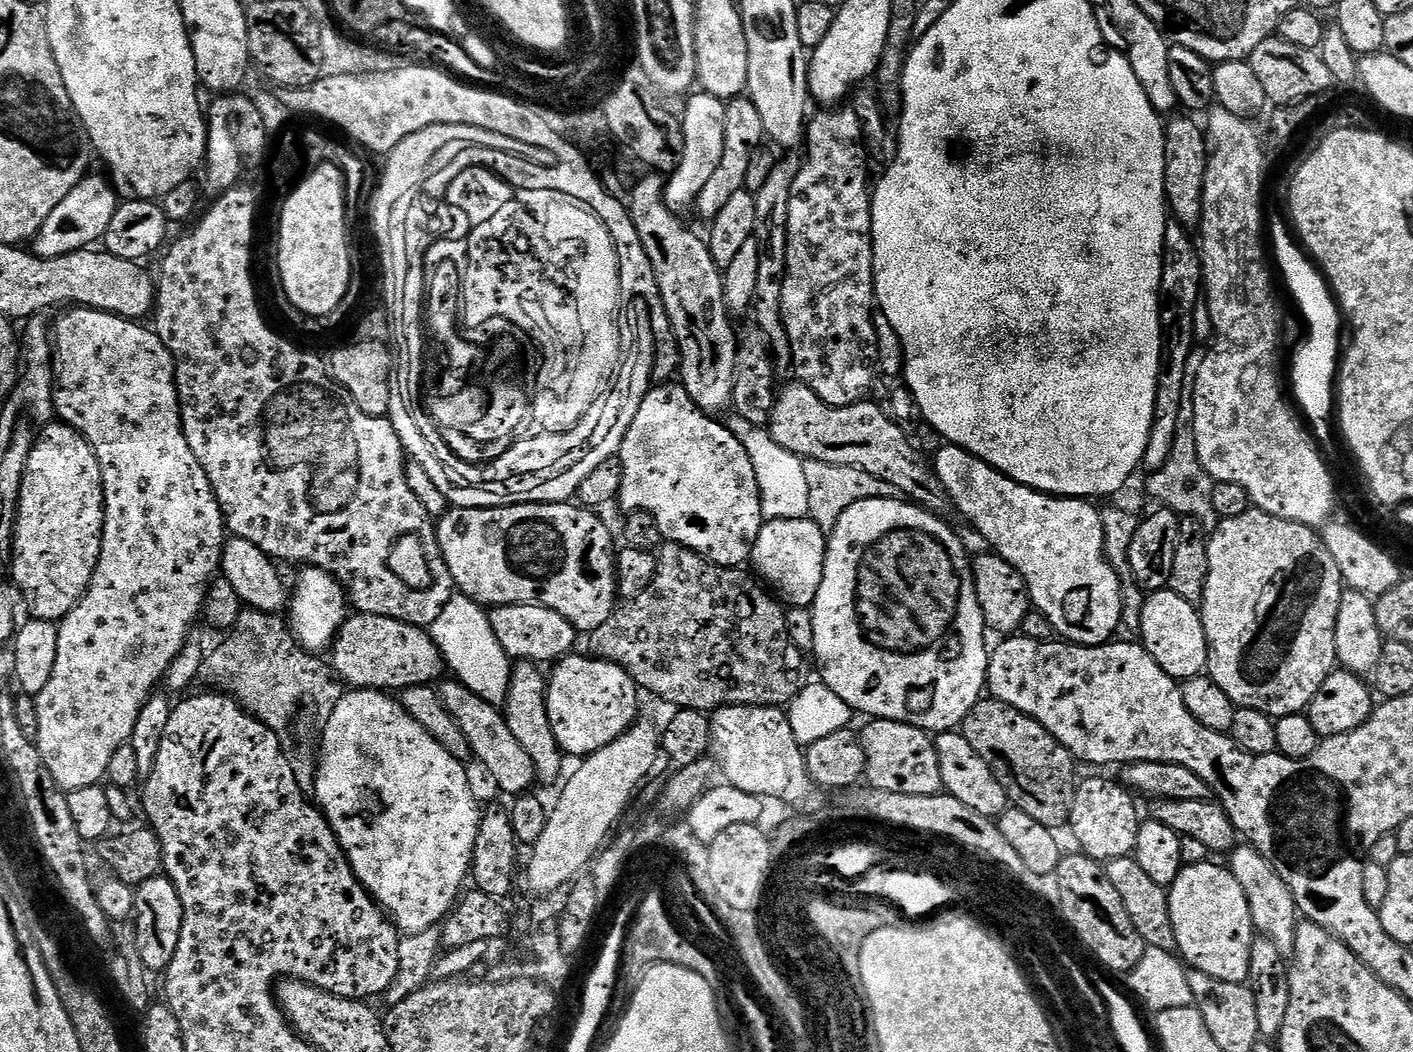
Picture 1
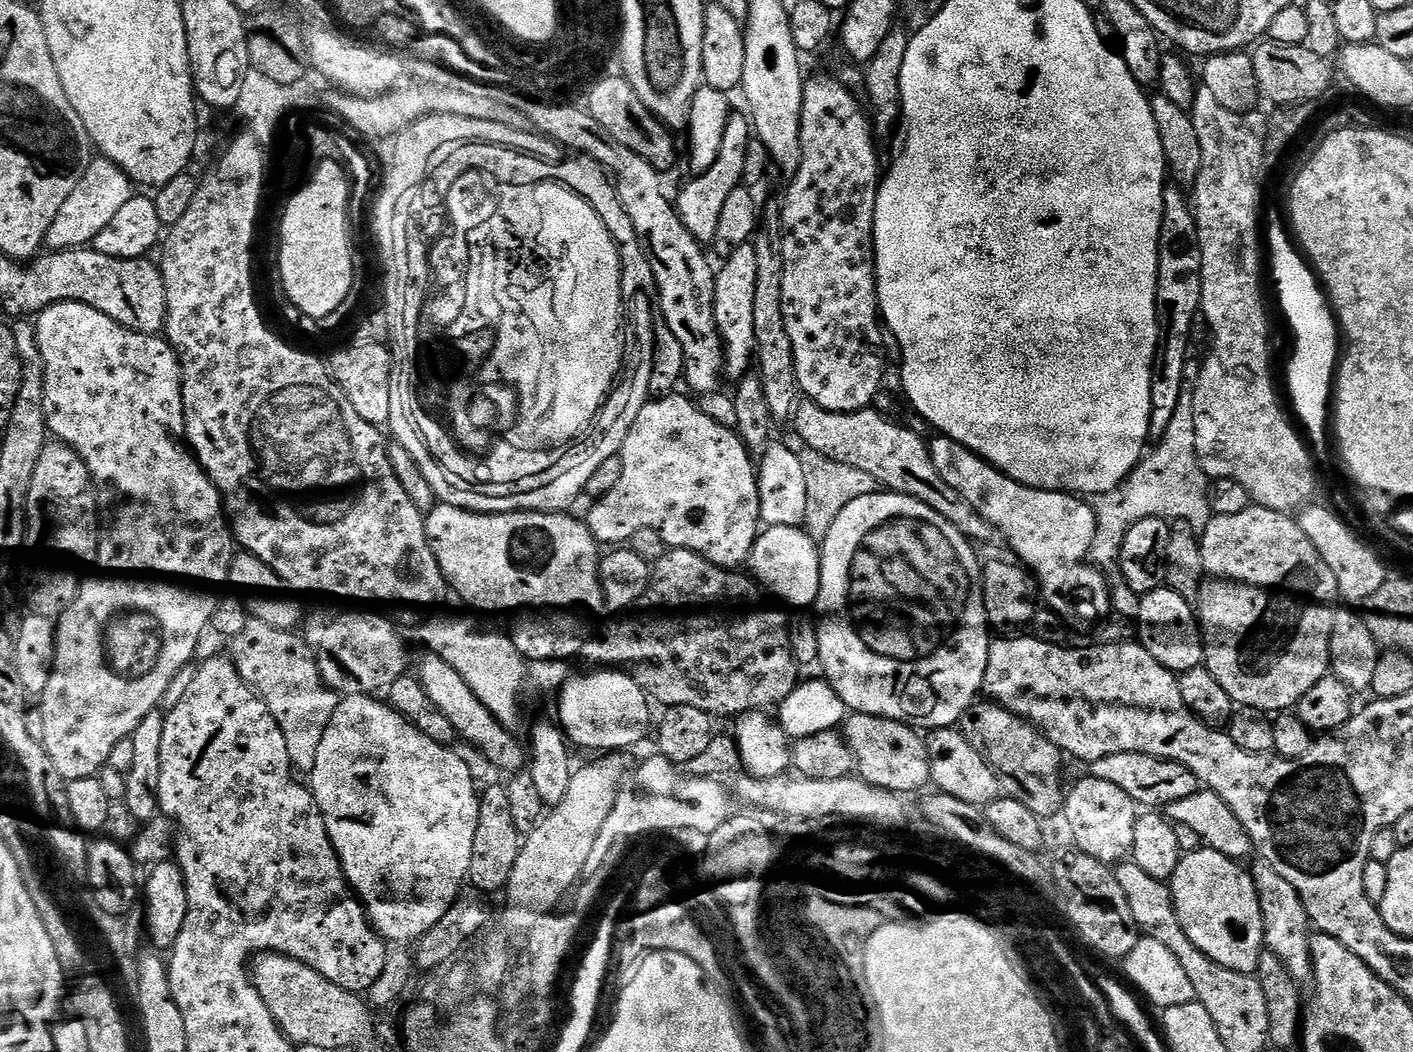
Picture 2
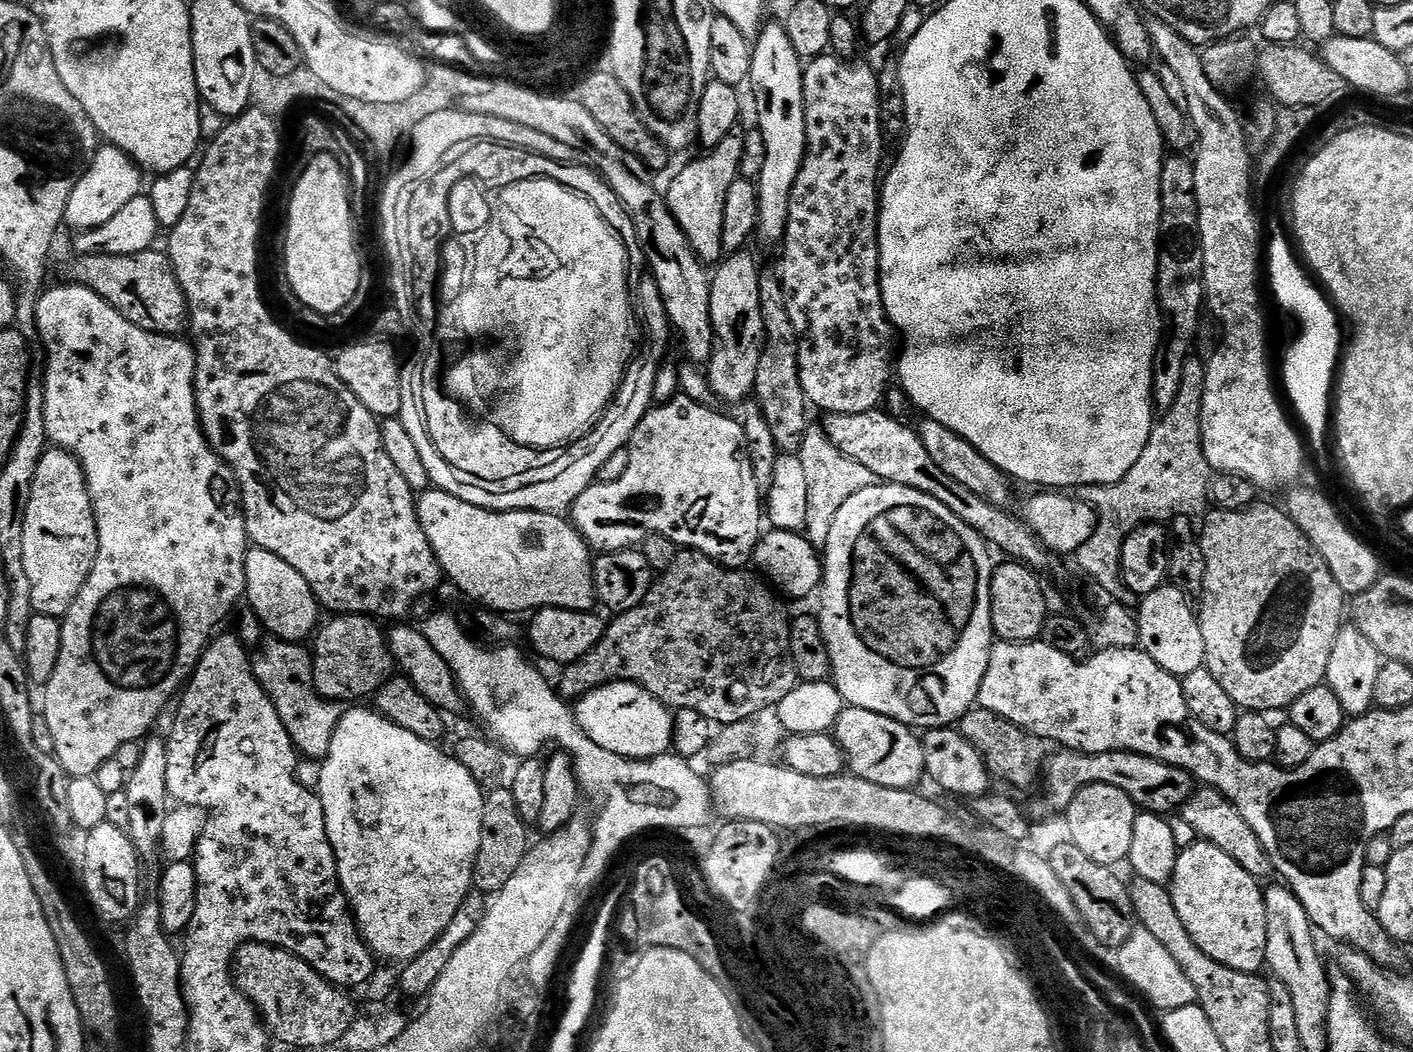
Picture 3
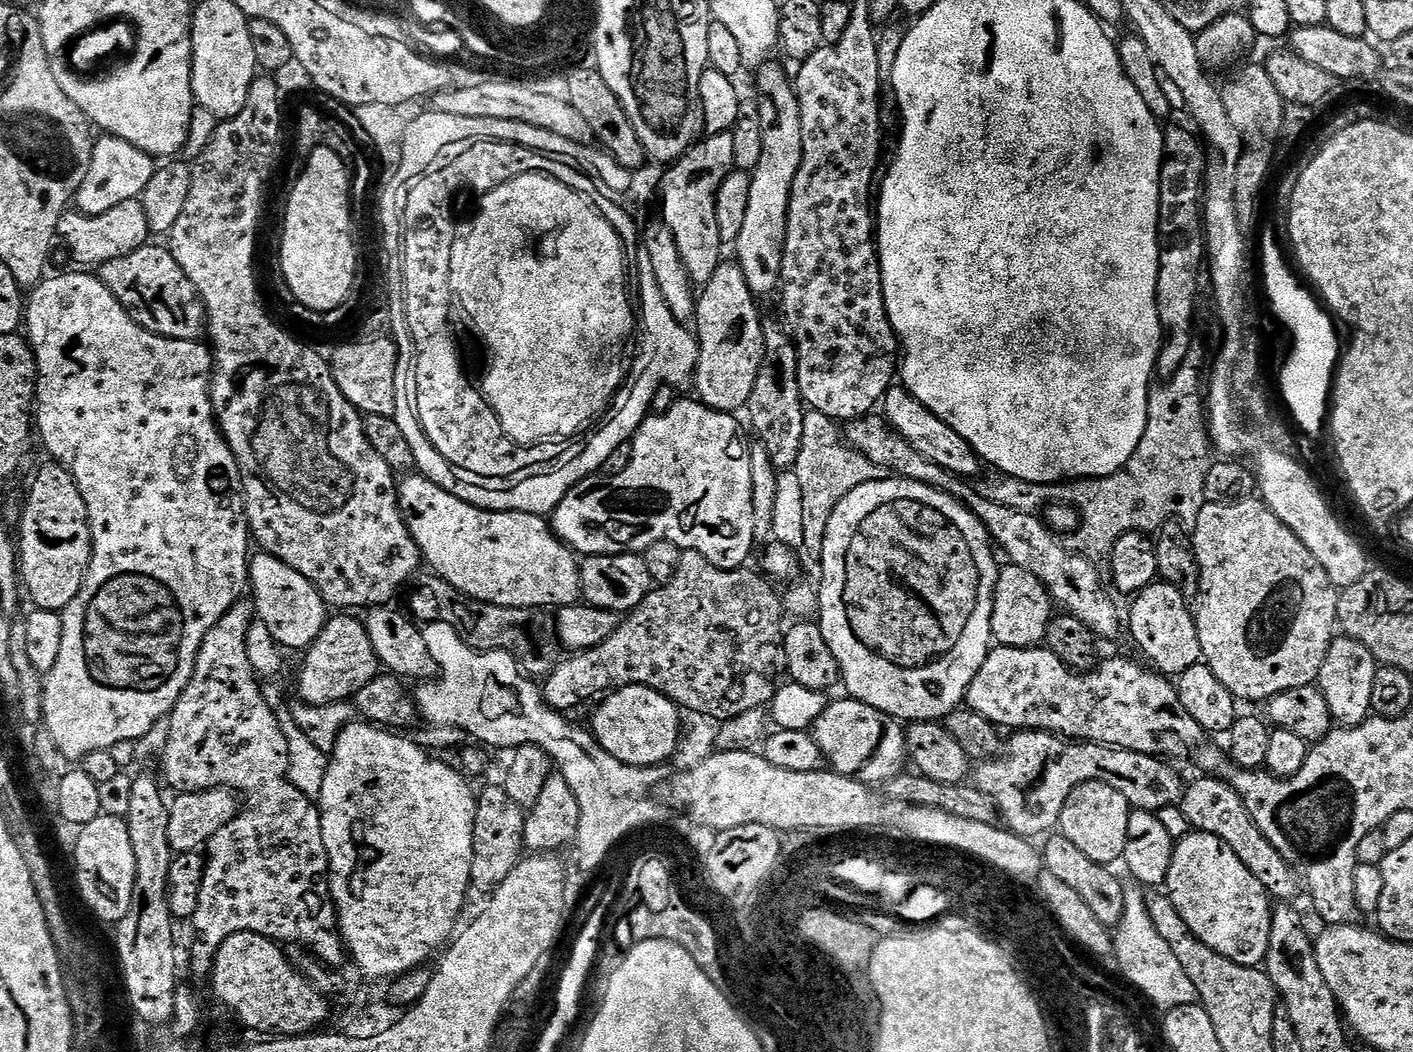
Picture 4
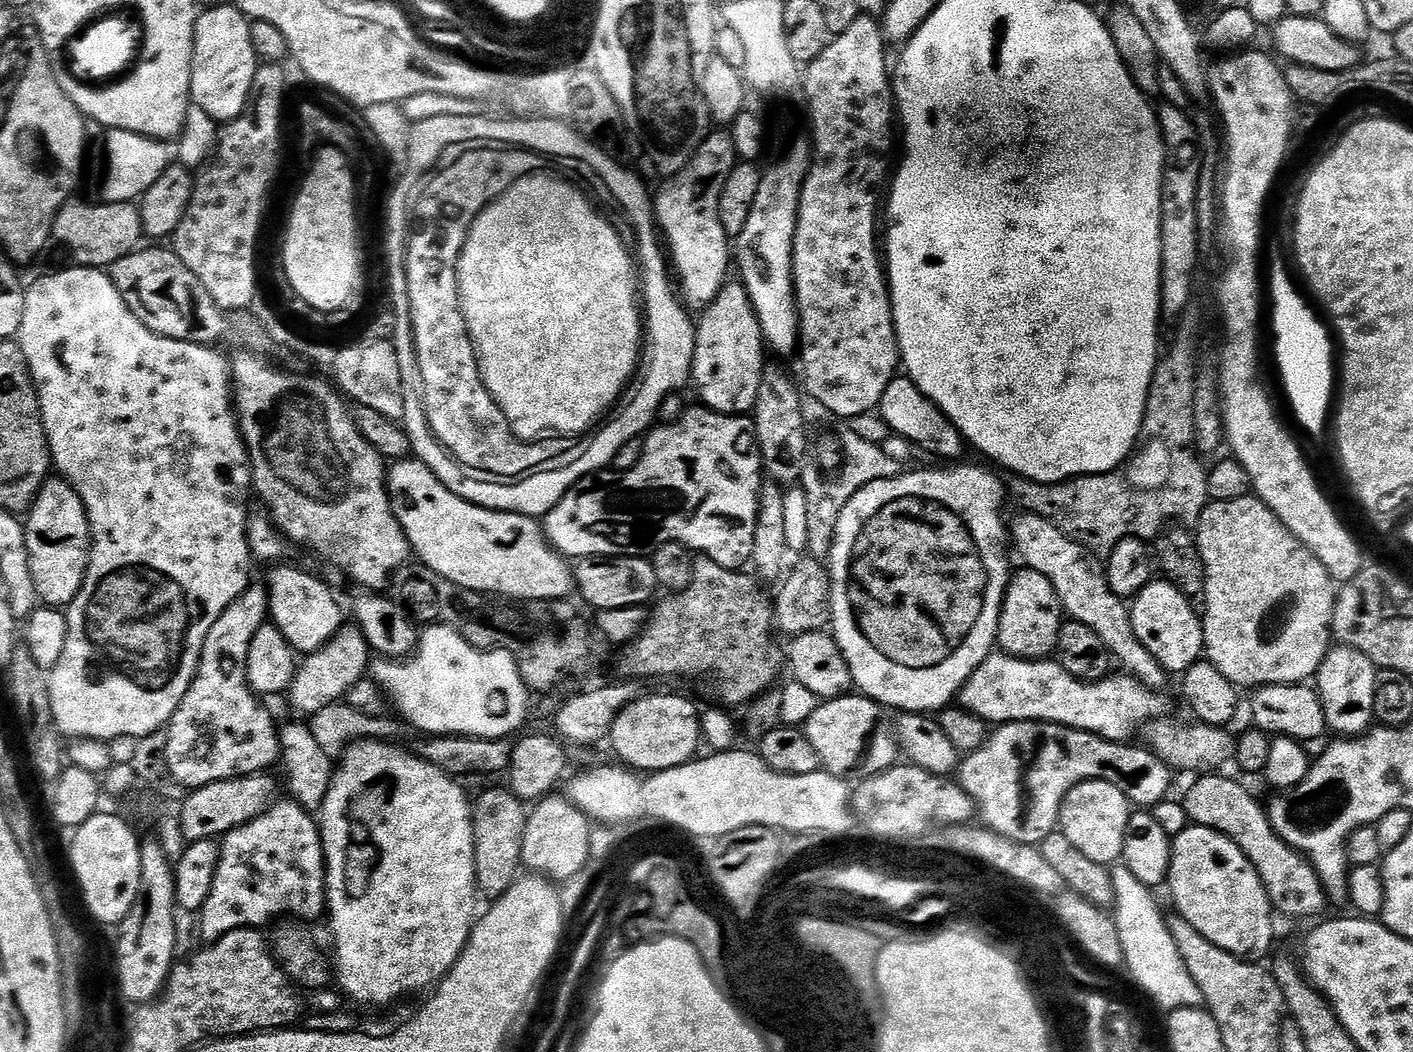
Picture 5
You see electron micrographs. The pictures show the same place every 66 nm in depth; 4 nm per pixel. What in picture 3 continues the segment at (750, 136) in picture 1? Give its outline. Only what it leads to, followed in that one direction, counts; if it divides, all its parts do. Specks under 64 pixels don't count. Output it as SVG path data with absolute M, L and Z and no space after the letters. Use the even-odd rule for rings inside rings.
M739 131L731 132L718 146L705 151L705 156L700 156L688 172L680 172L666 187L668 209L674 214L682 234L690 242L694 254L701 262L708 266L720 263L725 255L722 246L722 218L726 210L726 194L730 194L730 186L740 176L742 166L744 136Z

